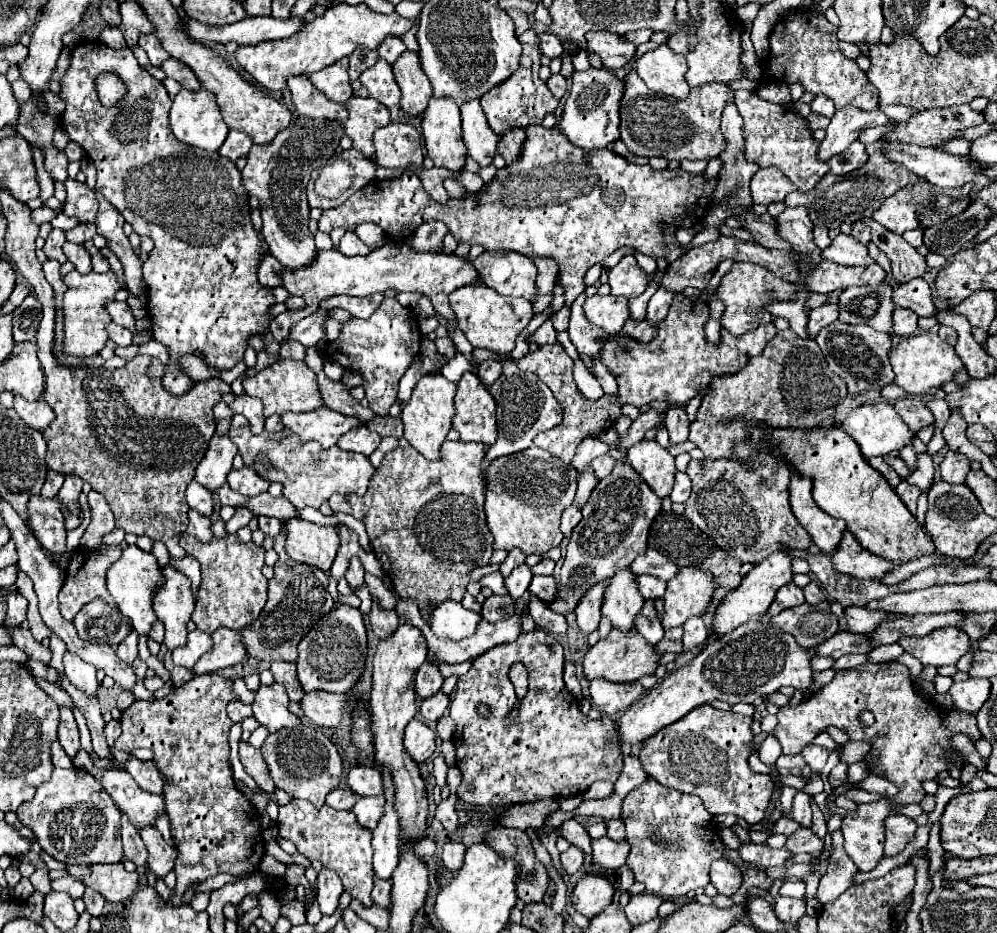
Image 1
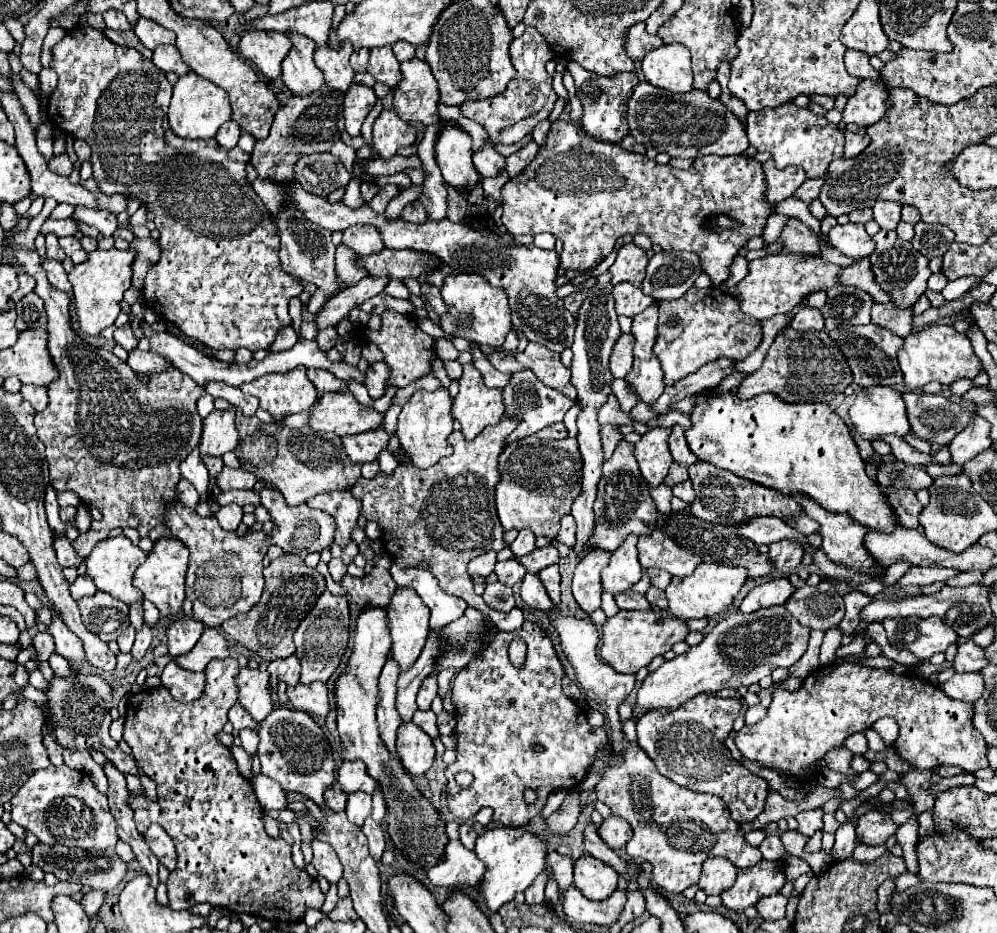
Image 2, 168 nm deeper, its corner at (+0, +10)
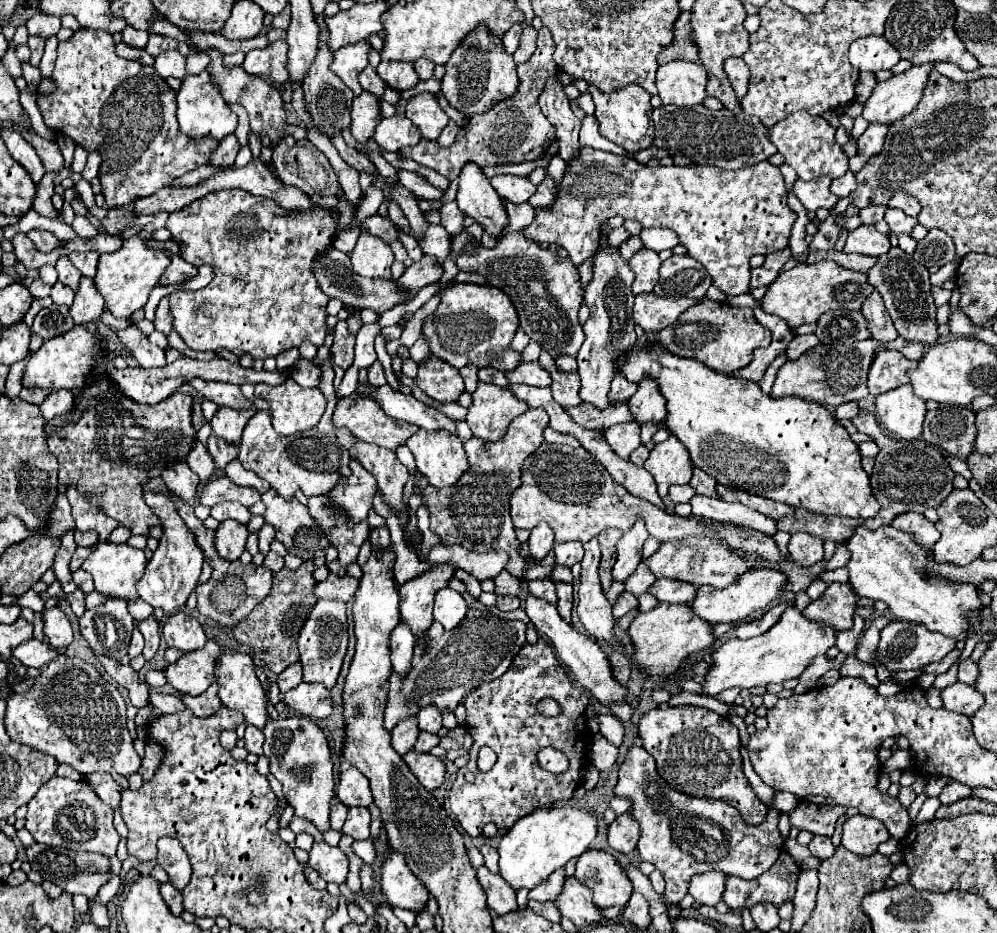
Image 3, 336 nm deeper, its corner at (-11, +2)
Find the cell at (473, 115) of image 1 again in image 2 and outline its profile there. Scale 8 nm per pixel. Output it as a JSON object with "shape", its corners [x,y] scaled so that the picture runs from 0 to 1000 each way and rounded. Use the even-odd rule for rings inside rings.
{"shape":[[[486,152],[486,156],[482,161],[478,161],[474,165],[474,176],[476,180],[482,184],[482,189],[498,189],[505,178],[507,178],[507,169],[503,165],[498,165],[498,161],[494,159],[494,152]]]}

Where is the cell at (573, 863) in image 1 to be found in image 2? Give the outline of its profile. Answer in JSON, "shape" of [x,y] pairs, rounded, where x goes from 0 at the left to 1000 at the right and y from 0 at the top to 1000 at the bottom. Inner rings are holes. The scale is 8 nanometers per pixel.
{"shape":[[[551,913],[549,915],[549,926],[557,935],[561,952],[571,952],[575,947],[575,922],[573,917],[565,917],[561,913]]]}

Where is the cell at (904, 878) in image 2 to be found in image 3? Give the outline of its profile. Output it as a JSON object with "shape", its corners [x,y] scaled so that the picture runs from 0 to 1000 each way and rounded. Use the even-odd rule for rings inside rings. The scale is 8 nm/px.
{"shape":[[[907,926],[899,927],[895,934],[893,941],[895,941],[900,947],[907,947],[912,944],[913,931]]]}

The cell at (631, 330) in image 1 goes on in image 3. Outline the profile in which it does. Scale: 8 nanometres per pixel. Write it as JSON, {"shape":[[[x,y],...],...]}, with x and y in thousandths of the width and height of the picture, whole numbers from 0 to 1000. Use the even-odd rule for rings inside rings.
{"shape":[[[618,401],[612,412],[610,429],[612,431],[630,431],[638,418],[640,418],[640,412],[632,412],[624,401]]]}

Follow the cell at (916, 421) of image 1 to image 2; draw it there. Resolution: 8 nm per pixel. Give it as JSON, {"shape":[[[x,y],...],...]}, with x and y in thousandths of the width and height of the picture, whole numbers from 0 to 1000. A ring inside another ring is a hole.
{"shape":[[[908,420],[906,431],[910,433],[914,461],[922,469],[940,474],[942,478],[950,478],[980,446],[980,442],[956,433],[944,422],[934,424],[928,420]]]}

